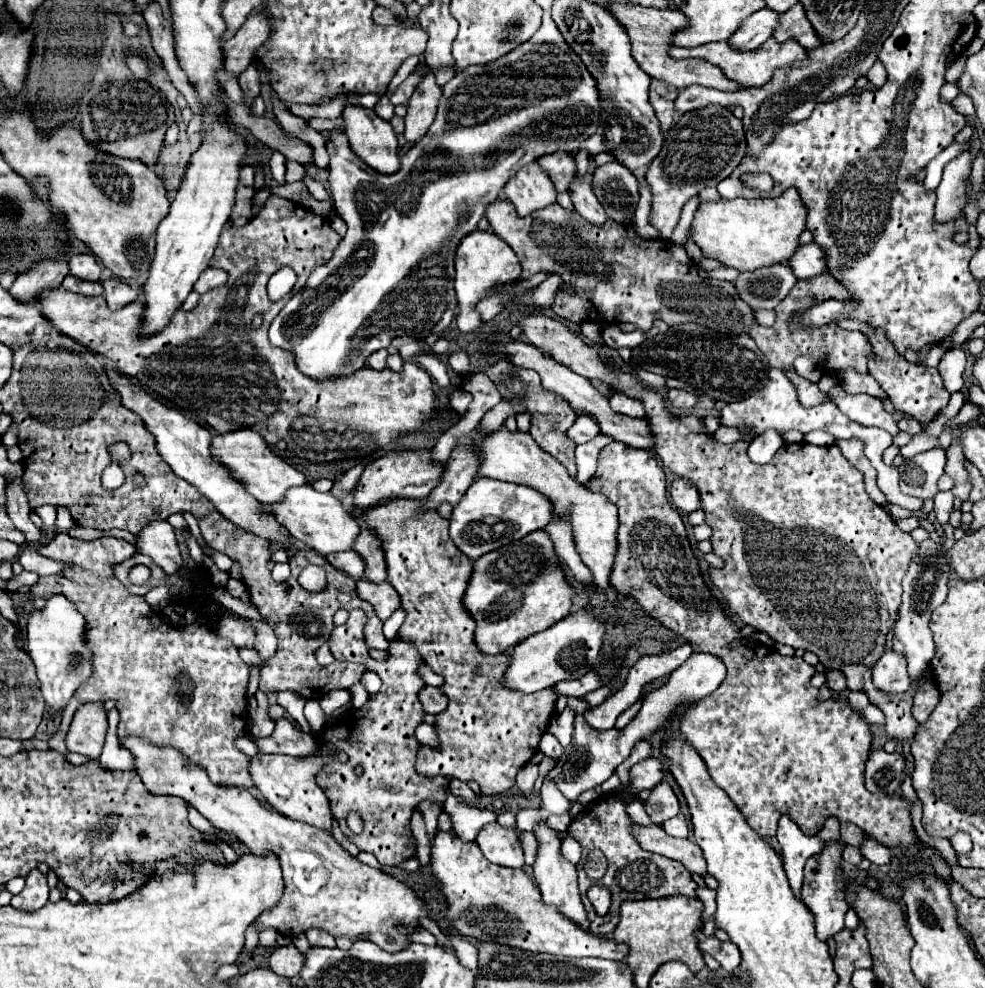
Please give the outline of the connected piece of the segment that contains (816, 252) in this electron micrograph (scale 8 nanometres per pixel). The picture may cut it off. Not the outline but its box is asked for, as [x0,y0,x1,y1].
[785,242,825,278]

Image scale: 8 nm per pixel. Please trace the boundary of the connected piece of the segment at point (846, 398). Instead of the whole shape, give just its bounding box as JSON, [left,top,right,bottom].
[827,384,899,436]

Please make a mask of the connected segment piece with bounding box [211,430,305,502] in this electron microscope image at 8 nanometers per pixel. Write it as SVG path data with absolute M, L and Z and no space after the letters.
M235 430L227 434L215 434L211 440L211 456L215 462L223 464L235 480L239 480L245 490L259 502L277 502L285 496L291 486L305 484L305 476L289 466L283 458L275 456L267 442L253 430Z

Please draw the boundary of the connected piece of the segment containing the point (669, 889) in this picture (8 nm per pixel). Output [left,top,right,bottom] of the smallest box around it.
[569,742,697,936]

